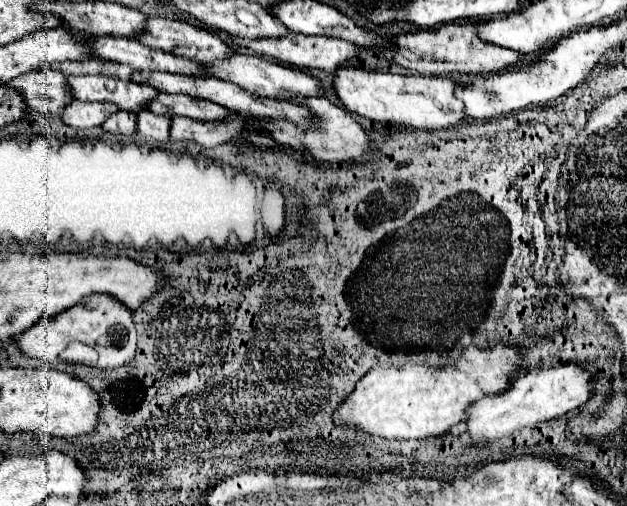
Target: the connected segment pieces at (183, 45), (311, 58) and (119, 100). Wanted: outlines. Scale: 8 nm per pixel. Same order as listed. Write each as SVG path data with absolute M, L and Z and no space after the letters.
M147 16L147 24L143 28L143 32L137 34L137 40L145 46L151 48L159 48L163 52L169 52L173 56L181 56L181 58L189 58L195 62L211 62L217 60L221 56L231 56L233 50L221 42L213 32L203 30L203 28L195 28L183 20L169 20L163 16Z
M287 32L285 36L279 38L231 38L237 46L241 48L249 48L259 56L271 56L281 60L283 64L291 64L295 68L301 70L311 70L311 68L319 68L325 72L335 72L335 68L343 66L345 62L349 62L351 58L355 58L359 54L359 48L351 42L339 40L339 38L331 38L331 36L307 36L307 34L295 34L295 32Z
M95 74L95 76L67 76L67 88L69 94L77 100L85 102L113 102L121 110L129 112L139 112L145 108L145 104L157 96L155 88L147 88L147 84L135 84L131 80L121 80L115 76L105 76L105 74Z

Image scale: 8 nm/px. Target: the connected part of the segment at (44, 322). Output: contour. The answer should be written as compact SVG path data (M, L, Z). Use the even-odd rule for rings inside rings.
M89 296L75 304L75 308L67 308L67 312L59 312L59 316L41 318L37 324L15 336L15 344L21 354L29 358L39 358L45 362L63 360L63 352L73 344L85 344L87 354L83 364L97 368L117 368L131 362L137 350L137 330L133 324L133 312L115 304L111 296Z

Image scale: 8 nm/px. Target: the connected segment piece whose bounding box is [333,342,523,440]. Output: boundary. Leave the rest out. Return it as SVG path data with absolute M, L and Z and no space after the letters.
M495 342L483 350L469 346L467 350L463 350L457 362L445 364L445 366L413 364L413 362L407 362L403 366L381 364L381 366L375 366L365 378L357 382L351 396L339 406L339 410L333 416L335 416L335 422L343 428L359 428L387 440L421 440L427 436L441 436L451 426L467 420L467 408L473 402L481 400L483 396L505 392L513 376L519 372L521 360L523 358L515 346Z

